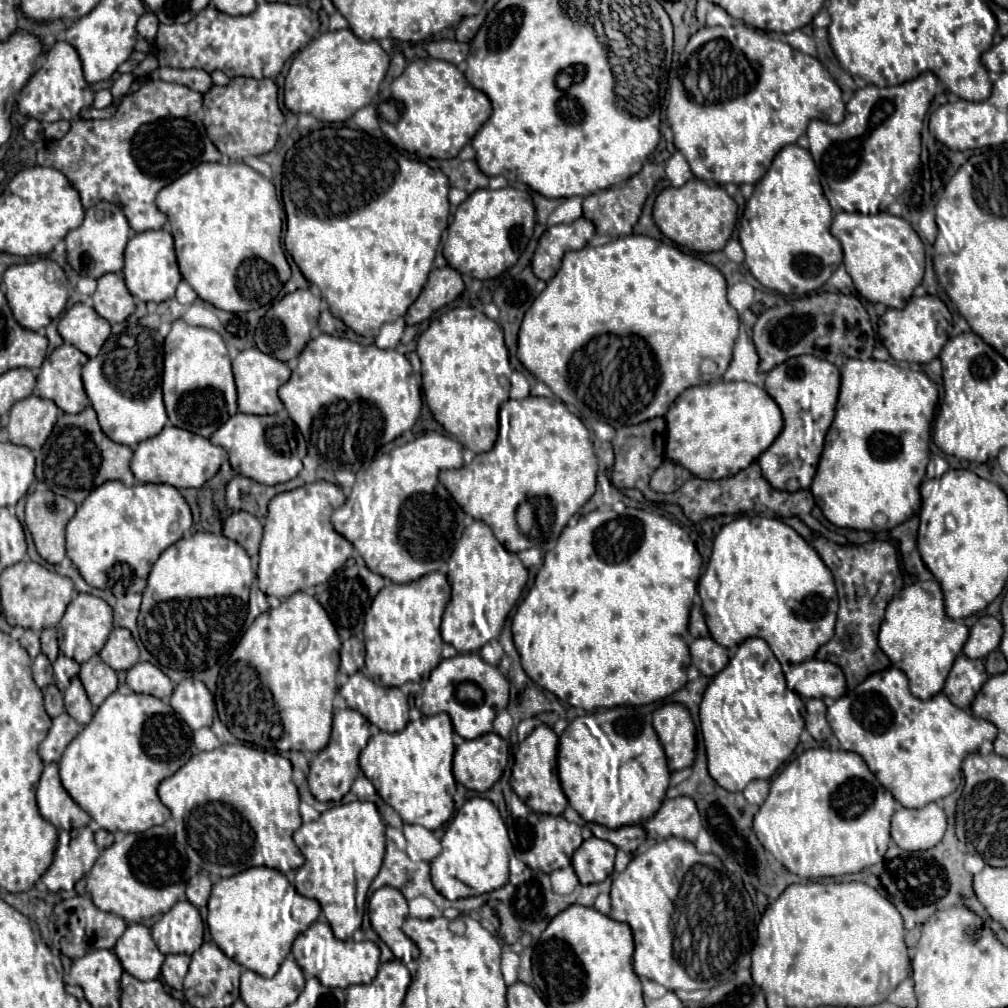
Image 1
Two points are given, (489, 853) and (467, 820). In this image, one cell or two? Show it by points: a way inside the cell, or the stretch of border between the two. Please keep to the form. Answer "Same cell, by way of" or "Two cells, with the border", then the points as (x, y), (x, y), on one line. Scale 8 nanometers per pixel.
Same cell, by way of (479, 844)

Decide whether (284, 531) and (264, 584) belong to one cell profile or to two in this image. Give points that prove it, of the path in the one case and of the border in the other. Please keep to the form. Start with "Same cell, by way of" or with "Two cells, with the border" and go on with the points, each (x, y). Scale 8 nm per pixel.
Same cell, by way of (270, 548)

